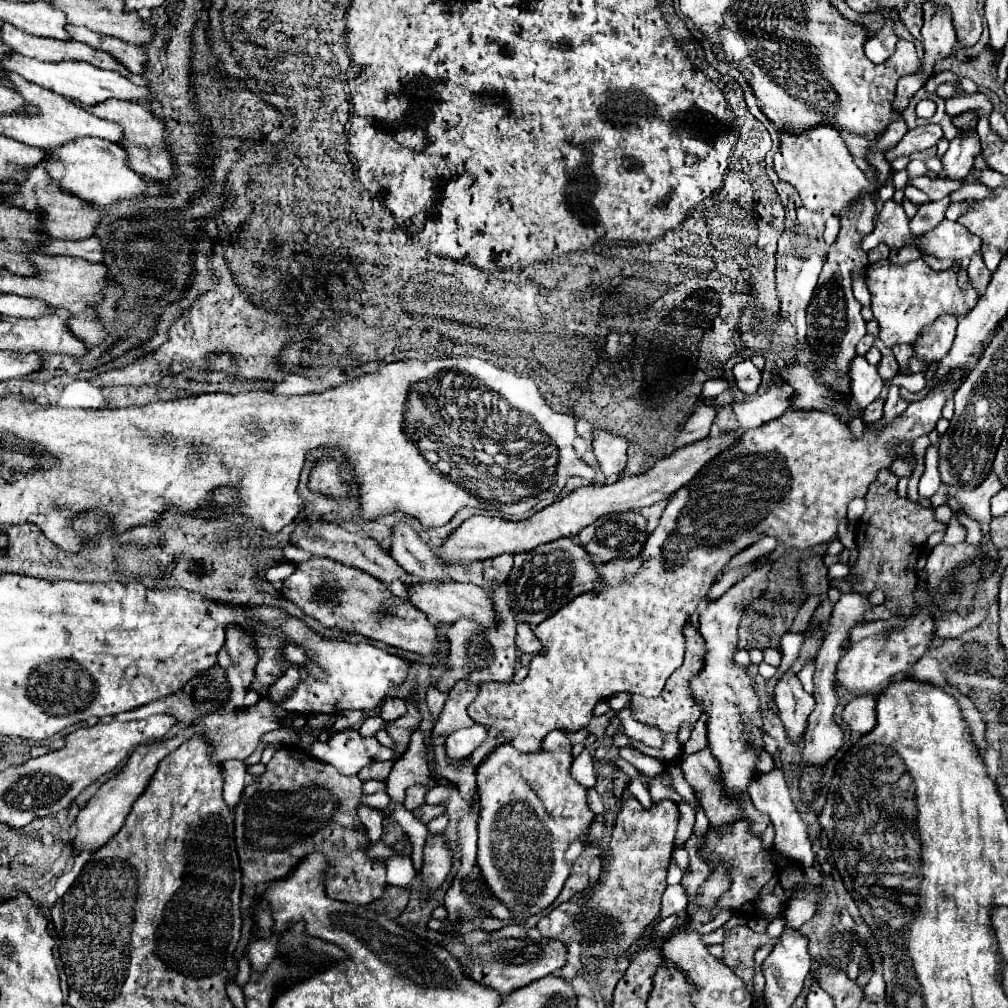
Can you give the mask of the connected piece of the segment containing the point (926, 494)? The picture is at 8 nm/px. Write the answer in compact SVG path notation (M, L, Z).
M930 446L926 450L926 470L920 478L918 492L922 498L930 498L940 486L942 486L942 480L938 474L938 446Z

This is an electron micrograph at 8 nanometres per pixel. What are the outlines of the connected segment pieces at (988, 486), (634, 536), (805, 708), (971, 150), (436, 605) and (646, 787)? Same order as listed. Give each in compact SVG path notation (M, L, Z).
M990 472L988 478L978 488L974 488L974 490L960 488L954 496L958 500L958 504L962 506L962 512L970 520L976 520L980 524L982 534L988 534L988 530L990 530L990 526L988 526L988 522L992 520L992 516L990 516L990 498L1000 488L1002 488L1002 482L998 480L998 476L994 472Z
M636 510L606 514L578 534L578 542L586 548L588 554L596 556L600 562L610 562L616 558L636 558L636 554L640 554L640 550L644 548L646 538L648 538L648 520Z
M786 672L774 688L774 702L788 738L792 738L792 742L800 742L806 730L806 718L814 710L812 694L804 692L800 680Z
M958 128L958 136L950 140L950 148L940 158L942 168L946 170L948 178L960 180L972 170L974 160L980 152L982 152L982 146L980 146L980 136L976 134L976 128L968 128L968 130Z
M444 582L444 584L414 584L408 586L408 600L420 608L426 614L428 620L435 626L442 624L454 624L460 618L472 618L476 622L480 622L480 626L492 626L492 622L496 622L496 610L492 606L492 598L490 594L474 584L452 584L452 582Z
M638 774L636 778L630 778L628 782L628 790L640 800L640 803L644 808L650 808L653 801L650 796L650 776L644 776L644 774Z

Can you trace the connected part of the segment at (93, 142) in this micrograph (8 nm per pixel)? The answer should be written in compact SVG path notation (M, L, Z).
M80 138L68 142L64 148L50 150L50 154L54 154L56 160L44 162L48 174L54 180L58 180L66 192L76 194L78 198L88 202L96 202L96 206L100 208L118 204L122 200L134 200L140 196L158 196L168 192L164 184L160 184L158 180L144 182L144 178L126 164L128 154L124 148L100 138Z

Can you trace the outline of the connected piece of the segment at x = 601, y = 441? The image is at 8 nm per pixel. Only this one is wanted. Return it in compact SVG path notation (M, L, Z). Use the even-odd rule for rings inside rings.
M604 430L594 432L594 454L606 478L616 478L626 468L628 462L626 450L628 450L628 442L624 438Z

